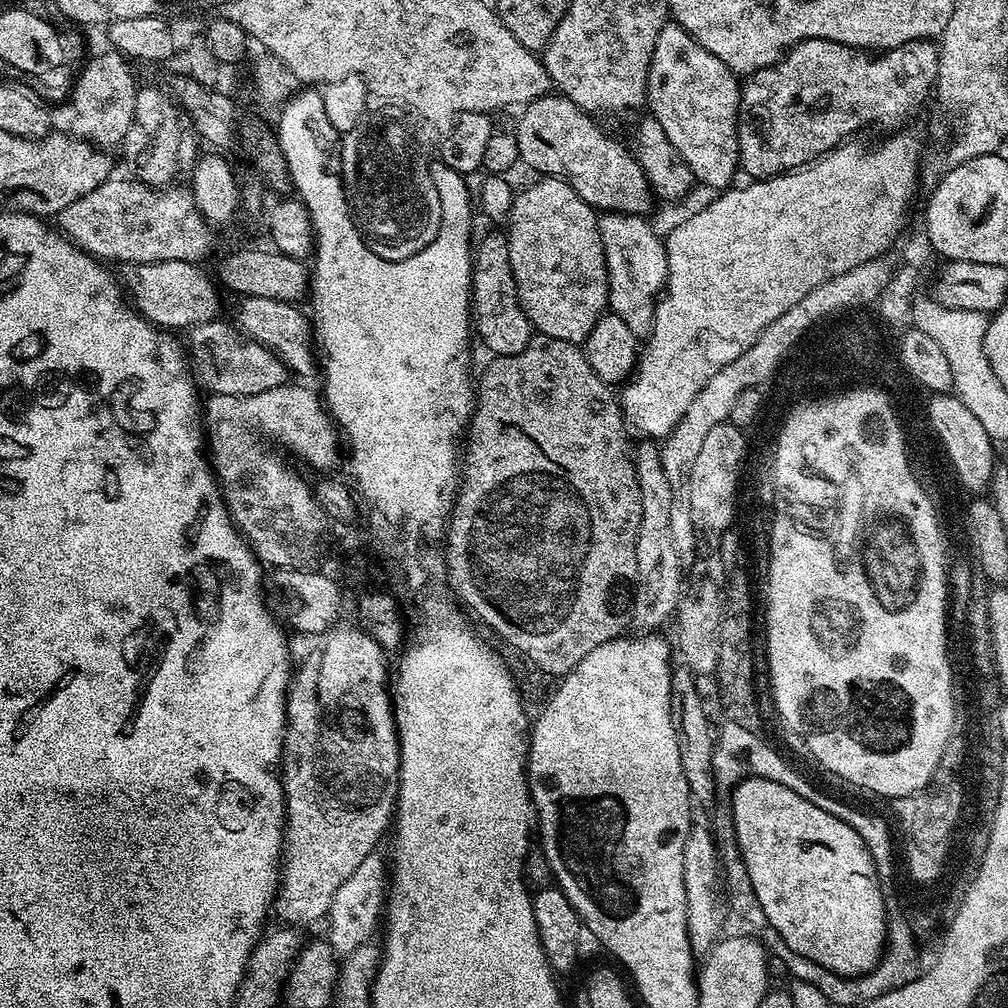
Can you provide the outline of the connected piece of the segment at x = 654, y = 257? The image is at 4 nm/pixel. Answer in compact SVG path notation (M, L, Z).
M605 212L599 217L600 237L608 267L608 308L638 338L652 331L656 302L668 278L668 249L644 216L628 216L625 212Z

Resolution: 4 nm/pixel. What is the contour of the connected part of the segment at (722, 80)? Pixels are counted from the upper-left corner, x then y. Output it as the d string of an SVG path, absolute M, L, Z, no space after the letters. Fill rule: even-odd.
M665 24L650 58L646 108L686 162L697 185L724 190L735 181L740 168L736 119L741 87L737 73L731 72L722 58L707 52L681 24Z

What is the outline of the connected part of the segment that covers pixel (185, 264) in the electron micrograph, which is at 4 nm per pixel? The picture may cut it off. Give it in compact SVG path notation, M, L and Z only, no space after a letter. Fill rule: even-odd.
M167 260L149 264L130 264L123 269L122 284L131 303L153 326L165 330L187 330L196 324L217 319L220 312L220 293L217 281L203 272L199 263L191 260Z

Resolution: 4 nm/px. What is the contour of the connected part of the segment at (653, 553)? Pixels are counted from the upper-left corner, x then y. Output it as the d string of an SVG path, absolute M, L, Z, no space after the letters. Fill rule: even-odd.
M644 442L634 452L642 494L642 522L638 526L636 539L636 595L630 613L631 627L636 630L660 630L667 620L669 623L682 599L680 587L684 584L682 565L674 550L674 538L670 534L670 505L674 494L670 494L670 482L666 482L666 470L662 470L660 448L652 444L655 443Z

